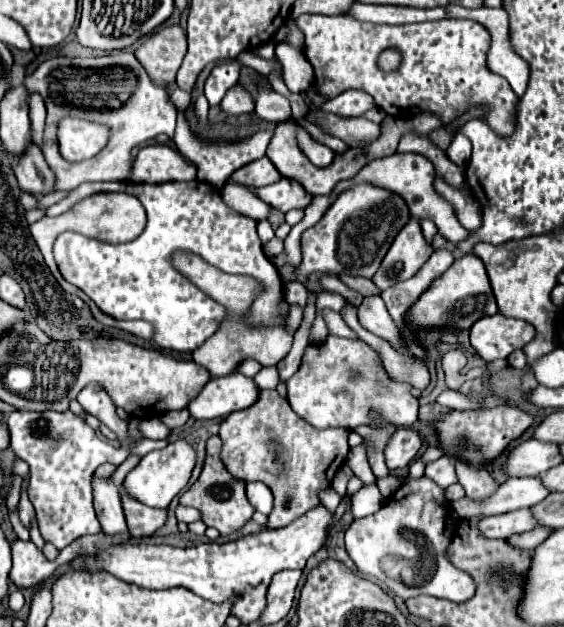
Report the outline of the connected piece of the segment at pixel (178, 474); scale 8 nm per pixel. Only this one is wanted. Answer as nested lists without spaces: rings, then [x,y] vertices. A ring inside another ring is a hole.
[[[176,440],[176,442],[168,444],[164,450],[154,450],[150,454],[146,454],[138,462],[138,466],[126,474],[124,490],[128,496],[132,496],[134,500],[140,500],[146,506],[168,508],[172,498],[178,496],[186,488],[194,462],[196,462],[194,448],[186,440]]]

